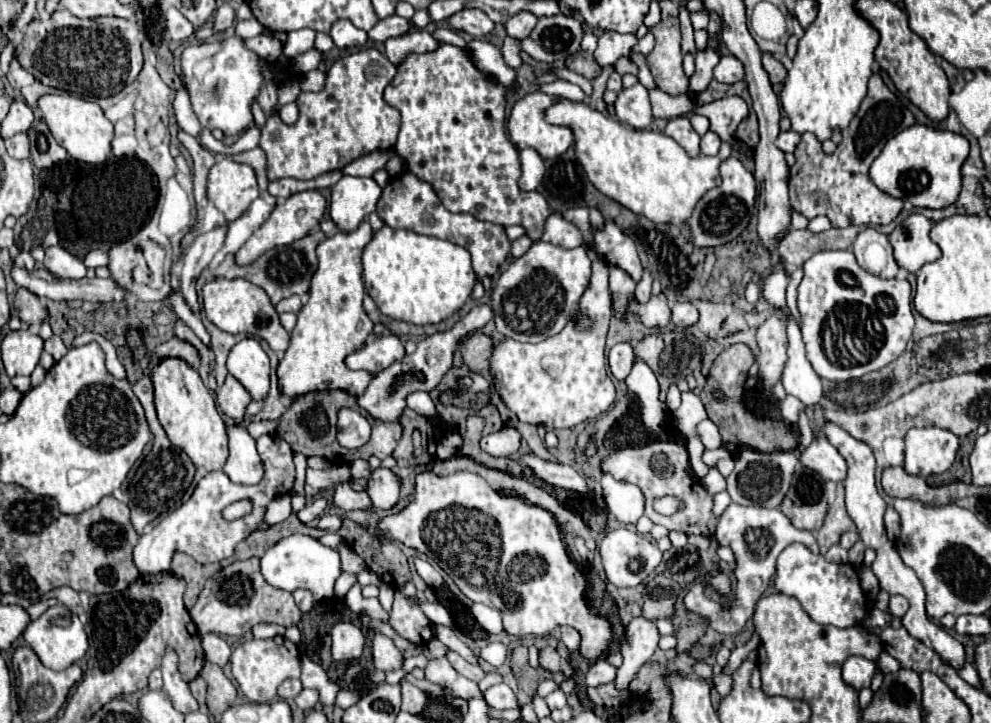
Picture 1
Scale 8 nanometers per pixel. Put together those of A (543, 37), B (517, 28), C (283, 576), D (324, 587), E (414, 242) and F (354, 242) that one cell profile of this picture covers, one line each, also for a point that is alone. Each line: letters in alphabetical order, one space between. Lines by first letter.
A
B
C D
E
F

